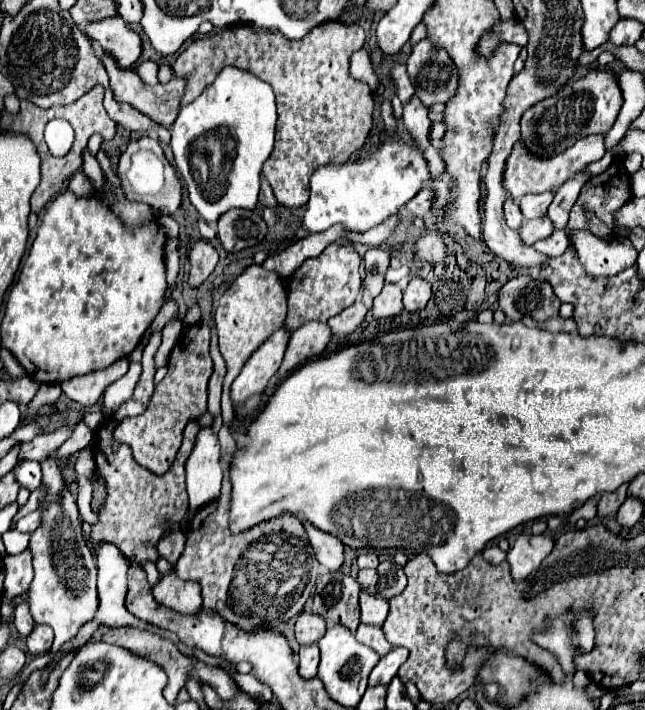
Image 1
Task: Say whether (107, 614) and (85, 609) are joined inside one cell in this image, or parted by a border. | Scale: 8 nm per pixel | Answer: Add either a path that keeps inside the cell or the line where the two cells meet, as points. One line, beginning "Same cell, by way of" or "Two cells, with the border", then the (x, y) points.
Two cells, with the border (66, 644), (68, 642), (71, 642), (78, 635), (78, 632), (88, 622), (91, 622), (91, 619), (94, 619), (94, 616), (98, 611), (98, 572)

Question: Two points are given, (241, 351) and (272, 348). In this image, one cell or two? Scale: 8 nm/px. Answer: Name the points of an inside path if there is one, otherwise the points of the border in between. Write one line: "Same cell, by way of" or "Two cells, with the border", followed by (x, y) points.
Two cells, with the border (236, 412), (233, 411), (229, 395), (232, 382), (240, 375), (244, 364), (250, 359), (250, 356), (276, 330), (284, 327)

